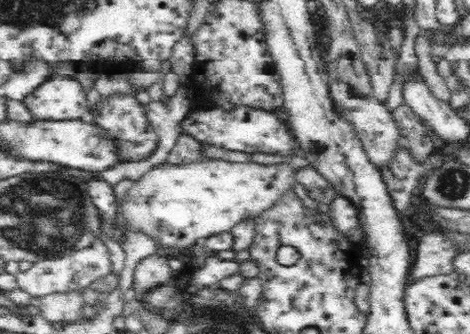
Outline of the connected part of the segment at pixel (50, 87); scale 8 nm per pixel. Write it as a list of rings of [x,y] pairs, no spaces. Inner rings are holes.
[[[50,78],[22,101],[36,120],[84,120],[89,114],[86,92],[76,78]]]

